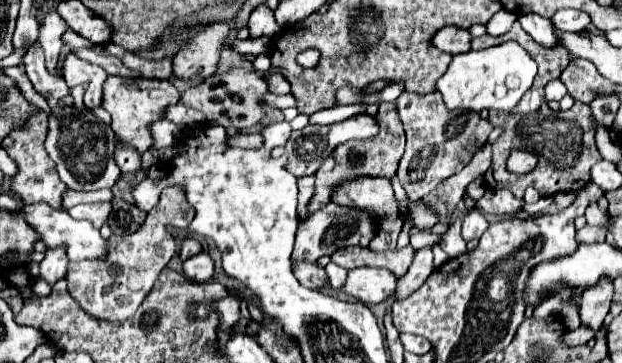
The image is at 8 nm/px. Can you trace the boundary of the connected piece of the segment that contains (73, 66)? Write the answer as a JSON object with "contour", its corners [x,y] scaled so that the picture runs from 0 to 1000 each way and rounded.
{"contour":[[[109,149],[103,160],[103,176],[100,176],[100,209],[113,242],[125,237],[125,231],[132,231],[138,242],[135,248],[135,287],[141,298],[161,292],[164,231],[174,209],[161,182],[151,182],[138,165],[122,160],[119,149]]]}

